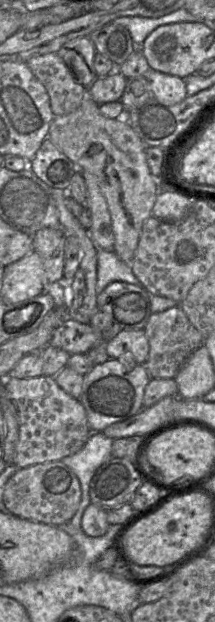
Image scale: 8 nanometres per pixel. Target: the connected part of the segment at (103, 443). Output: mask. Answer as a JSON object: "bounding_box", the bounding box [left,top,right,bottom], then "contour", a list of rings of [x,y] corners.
{"bounding_box":[61,432,113,528],"contour":[[[93,432],[80,451],[61,460],[75,473],[80,482],[81,501],[76,513],[70,520],[71,525],[75,528],[81,528],[83,513],[91,504],[89,484],[92,477],[101,465],[112,458],[113,440],[102,432]]]}

